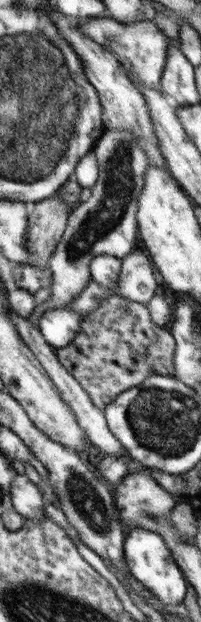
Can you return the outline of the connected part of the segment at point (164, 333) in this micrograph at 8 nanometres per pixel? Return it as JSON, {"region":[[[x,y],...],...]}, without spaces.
{"region":[[[110,294],[99,305],[84,318],[80,325],[81,331],[76,338],[64,348],[55,348],[55,353],[60,364],[88,393],[92,404],[104,411],[121,392],[142,384],[150,375],[175,375],[175,338],[164,327],[157,326],[152,322],[146,304],[128,300],[119,294]]]}

